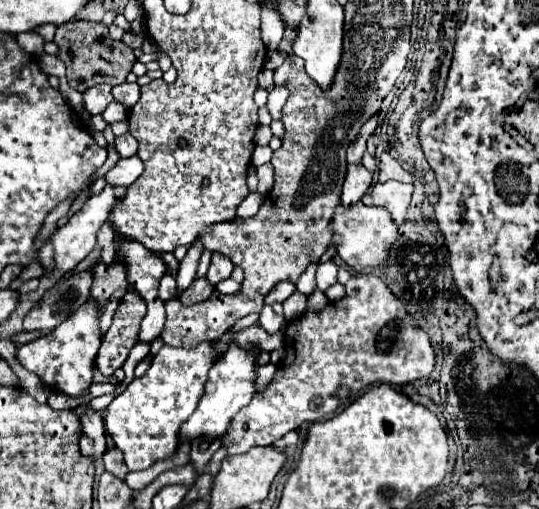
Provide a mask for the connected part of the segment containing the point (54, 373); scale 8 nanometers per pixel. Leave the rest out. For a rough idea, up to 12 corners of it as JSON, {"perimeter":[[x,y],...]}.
{"perimeter":[[90,297],[18,363],[72,399],[94,383],[102,305]]}

